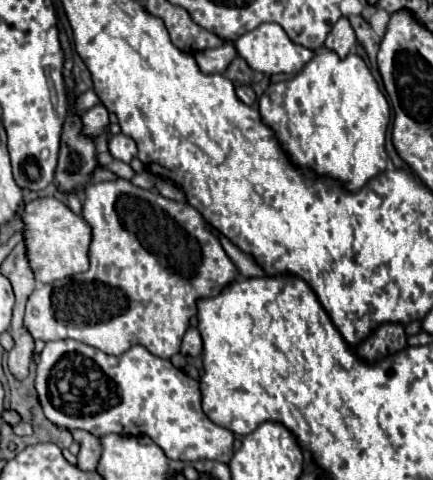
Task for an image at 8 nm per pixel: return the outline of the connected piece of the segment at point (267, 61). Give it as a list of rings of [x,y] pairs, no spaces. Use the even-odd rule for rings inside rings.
[[[263,23],[235,41],[237,53],[261,73],[297,73],[313,57],[313,51],[293,43],[281,25]]]

